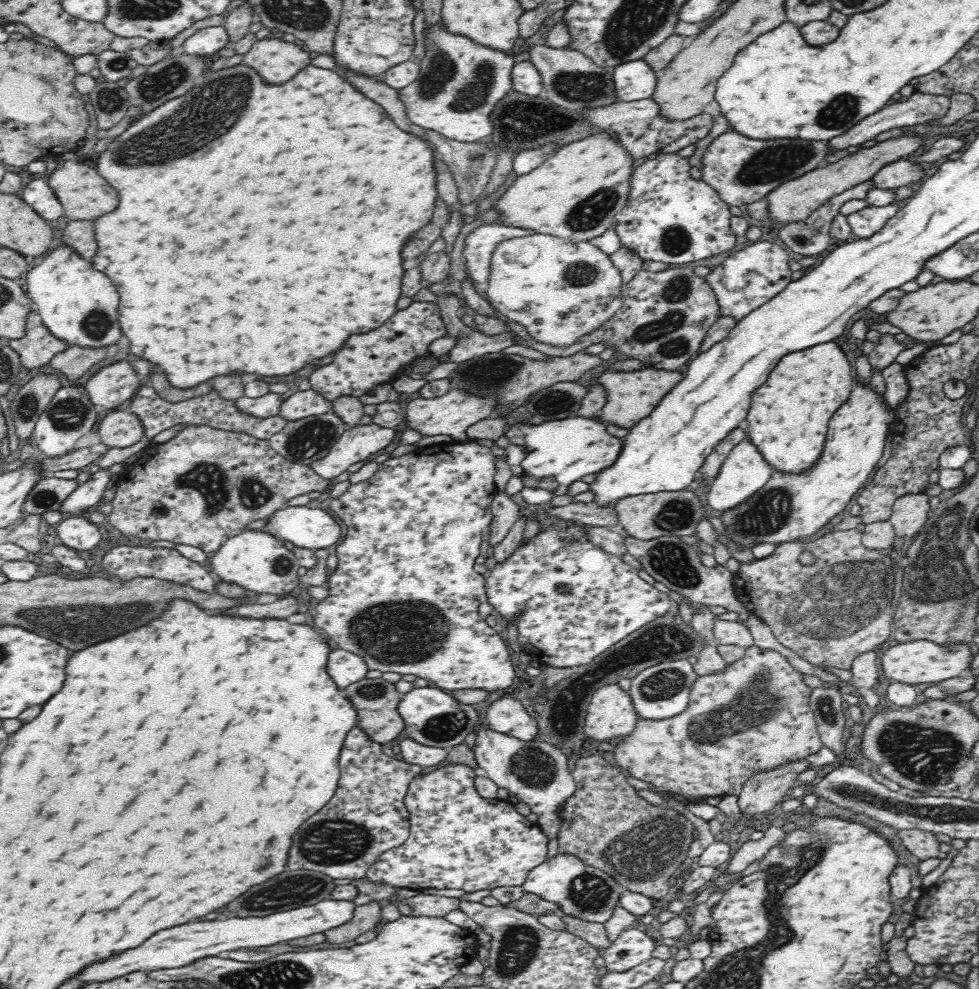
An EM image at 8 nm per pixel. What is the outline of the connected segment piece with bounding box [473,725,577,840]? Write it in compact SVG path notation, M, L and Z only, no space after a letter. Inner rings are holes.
M488 725L480 726L473 748L480 773L485 774L500 788L506 788L538 815L536 821L549 840L557 838L562 819L560 807L574 794L577 784L568 771L566 756L546 741L525 741L504 733L497 733Z

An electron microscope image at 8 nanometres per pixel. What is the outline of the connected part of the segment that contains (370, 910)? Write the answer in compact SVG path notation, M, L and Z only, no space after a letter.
M375 901L371 904L355 906L354 916L343 926L324 932L328 944L342 944L350 942L365 934L366 932L376 930L383 918L380 915L380 902Z

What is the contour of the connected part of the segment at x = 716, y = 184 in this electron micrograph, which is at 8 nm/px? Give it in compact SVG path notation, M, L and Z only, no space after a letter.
M730 130L707 146L701 158L702 181L717 191L722 202L743 208L751 202L762 200L778 185L786 184L823 166L828 154L829 140L754 140Z

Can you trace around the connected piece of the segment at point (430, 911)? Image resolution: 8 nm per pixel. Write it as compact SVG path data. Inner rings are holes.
M417 892L405 895L404 900L392 898L392 902L396 902L402 915L444 917L448 912L458 909L461 901L458 898Z

